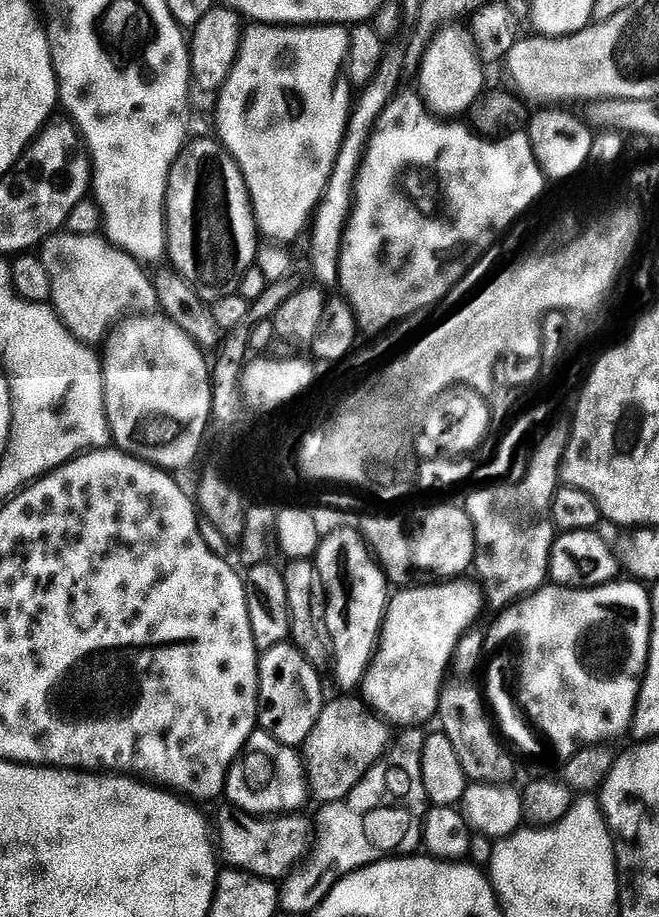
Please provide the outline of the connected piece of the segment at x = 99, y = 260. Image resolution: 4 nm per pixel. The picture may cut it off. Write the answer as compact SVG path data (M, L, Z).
M53 235L42 245L42 259L52 283L51 307L83 344L103 345L109 339L108 331L127 312L148 312L157 307L158 288L148 281L147 271L132 256L113 248L103 235Z

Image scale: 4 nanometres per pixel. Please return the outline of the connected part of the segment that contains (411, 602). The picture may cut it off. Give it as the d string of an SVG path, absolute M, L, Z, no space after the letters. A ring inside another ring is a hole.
M456 578L451 582L428 582L425 588L408 586L391 597L388 601L388 612L384 615L384 628L380 632L378 651L372 657L372 665L364 676L362 696L372 711L389 725L424 726L427 720L437 715L441 689L446 684L444 675L453 663L456 647L460 639L473 631L480 611L485 611L486 597L475 583L467 584L467 579Z

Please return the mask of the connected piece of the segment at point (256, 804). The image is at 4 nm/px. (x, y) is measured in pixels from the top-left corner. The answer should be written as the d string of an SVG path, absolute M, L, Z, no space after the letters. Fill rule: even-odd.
M259 730L252 733L252 737L246 742L246 746L240 752L240 757L232 763L228 771L228 783L226 785L227 799L232 799L237 809L249 814L284 814L289 810L300 810L304 799L309 799L310 793L306 781L306 773L302 760L293 749L282 746L270 734Z

